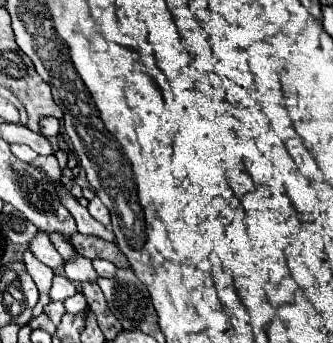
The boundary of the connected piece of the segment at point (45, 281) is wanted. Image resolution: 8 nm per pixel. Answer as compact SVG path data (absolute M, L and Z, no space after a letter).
M25 252L23 262L27 266L27 272L33 276L37 288L39 288L39 301L33 309L33 318L43 313L43 308L49 304L49 288L51 288L51 268L43 266L33 254Z

